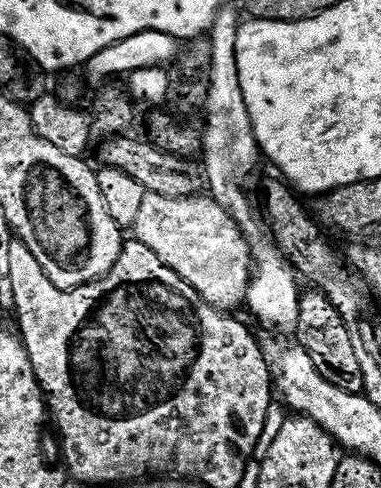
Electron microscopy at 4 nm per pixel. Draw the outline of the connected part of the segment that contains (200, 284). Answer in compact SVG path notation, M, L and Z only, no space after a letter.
M147 193L145 200L141 200L141 213L135 221L133 234L141 244L151 248L170 270L181 275L214 310L231 312L234 306L244 305L247 288L253 277L253 251L222 201L203 197L170 198Z

